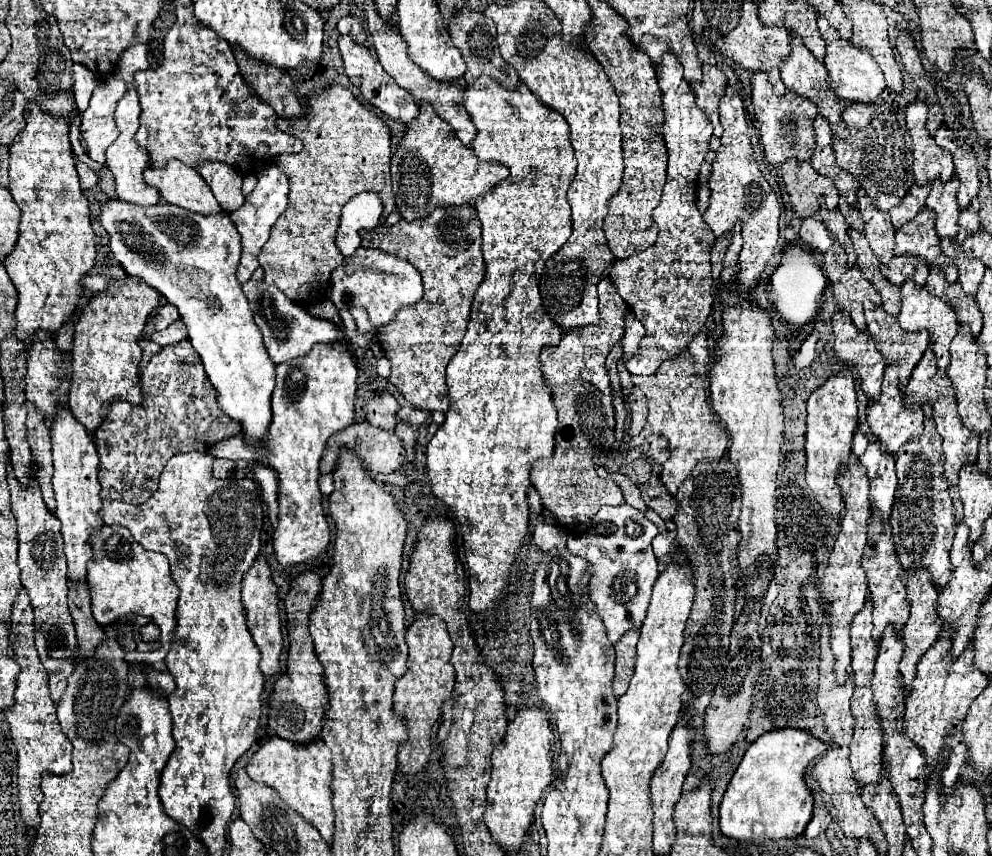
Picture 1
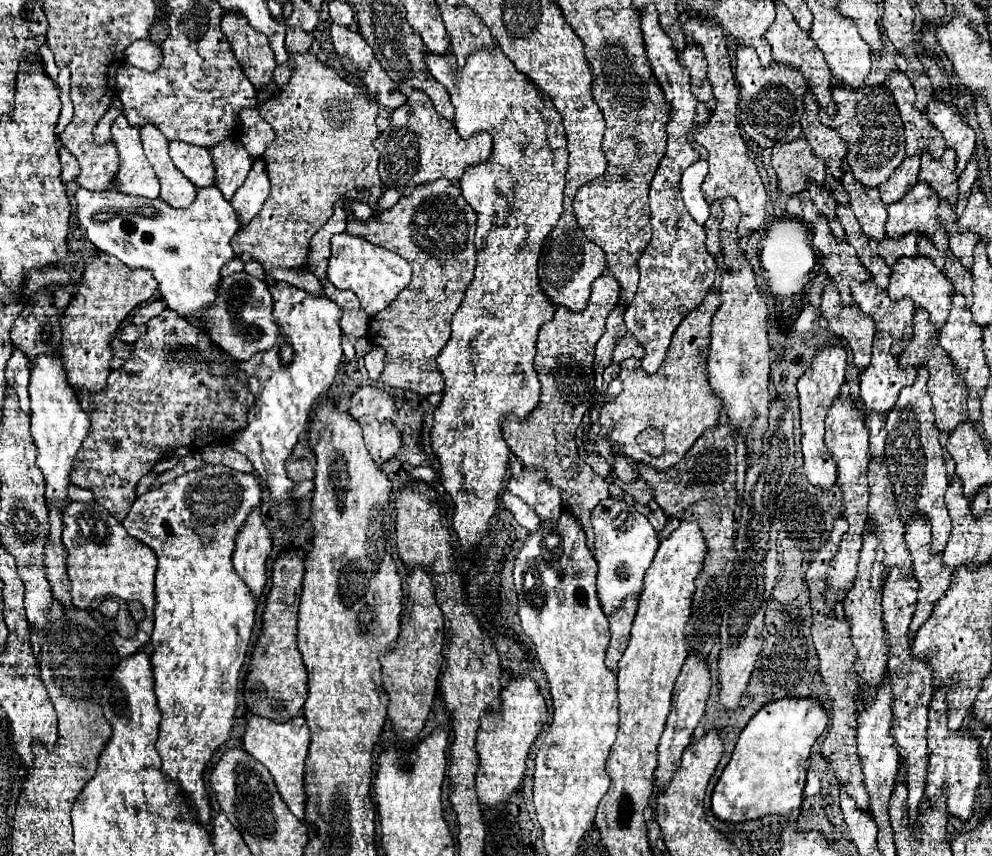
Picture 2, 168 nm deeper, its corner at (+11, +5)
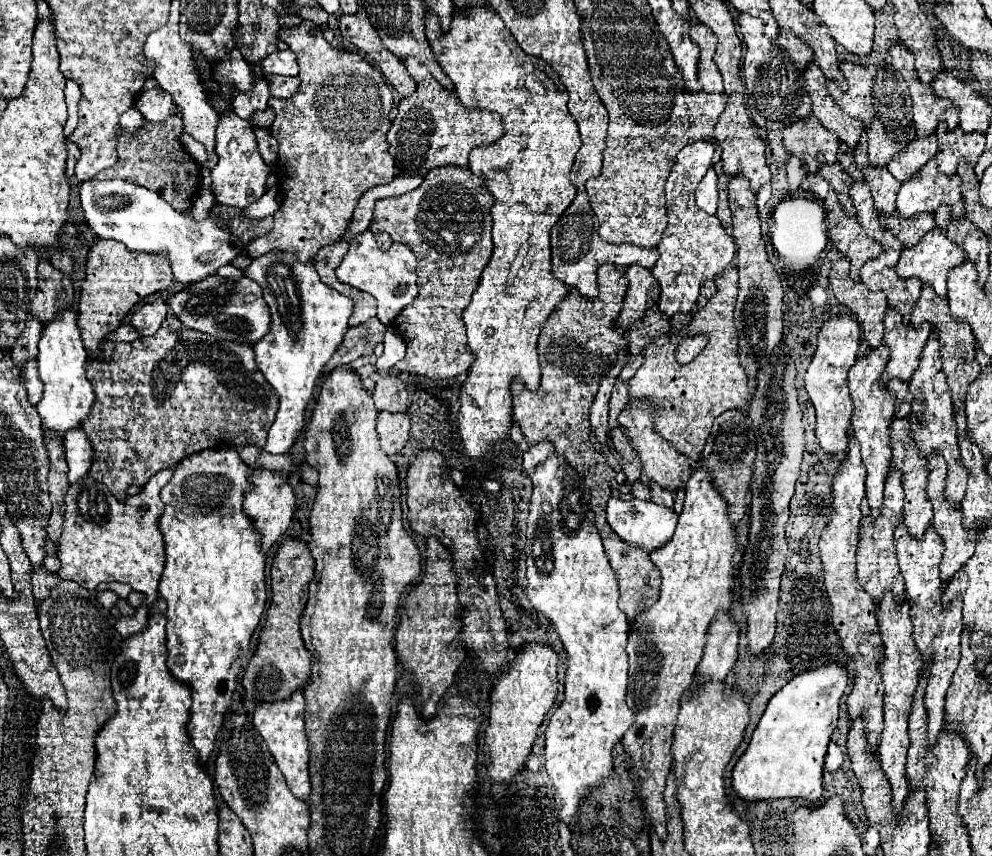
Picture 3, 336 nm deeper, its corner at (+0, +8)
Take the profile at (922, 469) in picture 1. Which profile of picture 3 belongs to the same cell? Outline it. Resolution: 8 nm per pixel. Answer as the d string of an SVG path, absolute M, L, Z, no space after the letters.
M933 330L927 346L921 352L919 358L919 368L915 370L911 382L909 382L909 390L915 396L913 400L913 410L909 414L911 424L915 424L915 446L923 446L923 450L927 452L927 456L931 458L931 454L935 450L941 450L941 454L945 456L945 460L949 462L949 474L947 474L947 490L945 496L951 504L961 504L961 498L965 494L965 482L967 482L967 470L961 462L961 454L959 454L959 446L957 446L957 428L955 428L955 410L951 404L951 390L947 386L947 378L941 370L941 356L939 356L939 338L937 332Z

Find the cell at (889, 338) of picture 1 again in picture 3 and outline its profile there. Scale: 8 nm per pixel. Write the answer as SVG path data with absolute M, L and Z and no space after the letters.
M881 254L863 264L861 282L873 292L883 290L887 294L889 306L897 308L897 312L903 316L903 324L909 324L911 308L915 306L921 292L919 278L907 278L907 280L899 278L895 274L895 268L889 268L887 264L883 264L883 254Z

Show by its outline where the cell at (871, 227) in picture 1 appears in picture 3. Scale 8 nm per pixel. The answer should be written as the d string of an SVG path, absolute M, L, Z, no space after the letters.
M867 134L861 136L861 140L855 146L855 164L859 170L863 170L865 182L871 188L875 206L885 216L895 210L895 198L901 182L885 168L885 166L873 166L867 158Z

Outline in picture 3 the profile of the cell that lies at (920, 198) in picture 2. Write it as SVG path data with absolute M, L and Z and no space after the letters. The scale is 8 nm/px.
M929 160L911 180L903 182L897 192L897 210L903 218L911 218L919 212L935 212L943 202L953 208L955 218L963 216L963 194L959 190L959 174L941 174L937 160Z

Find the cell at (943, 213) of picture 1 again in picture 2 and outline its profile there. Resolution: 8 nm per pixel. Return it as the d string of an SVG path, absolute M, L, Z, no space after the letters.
M946 149L940 161L932 161L932 157L924 153L918 175L920 181L930 185L930 189L940 197L940 201L948 201L948 205L952 207L956 205L956 197L958 197L954 169L956 169L956 153L952 153L952 149Z

